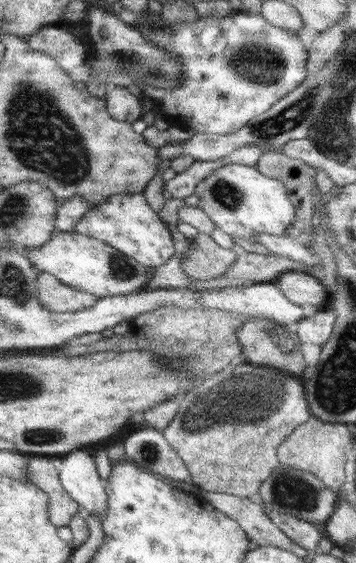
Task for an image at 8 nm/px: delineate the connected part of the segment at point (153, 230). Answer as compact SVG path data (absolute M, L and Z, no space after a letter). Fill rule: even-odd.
M120 193L108 197L98 209L88 210L75 225L75 232L107 243L146 267L160 267L174 255L172 234L142 193Z

